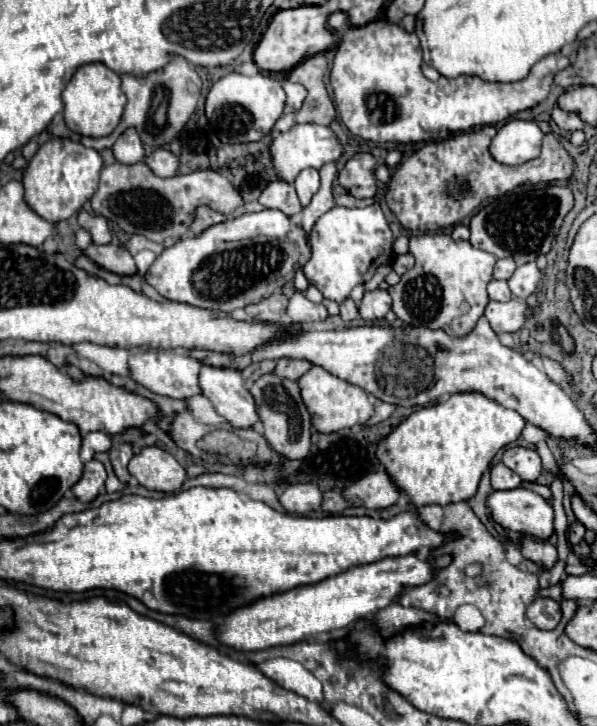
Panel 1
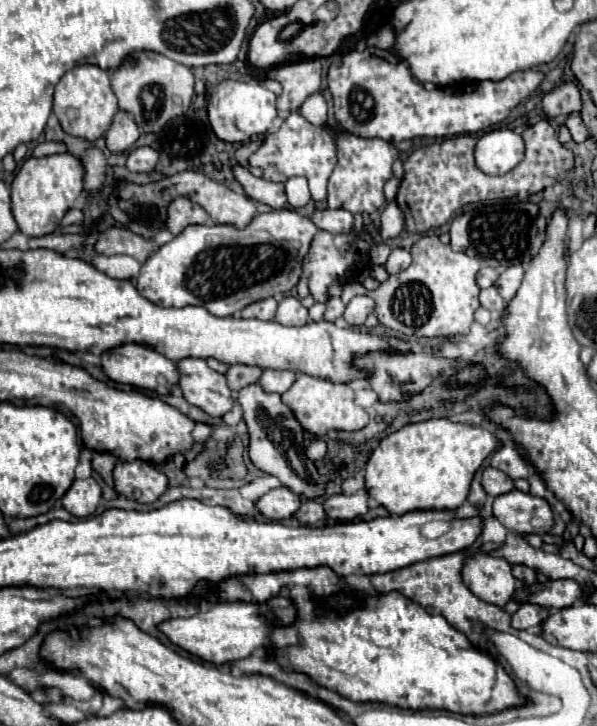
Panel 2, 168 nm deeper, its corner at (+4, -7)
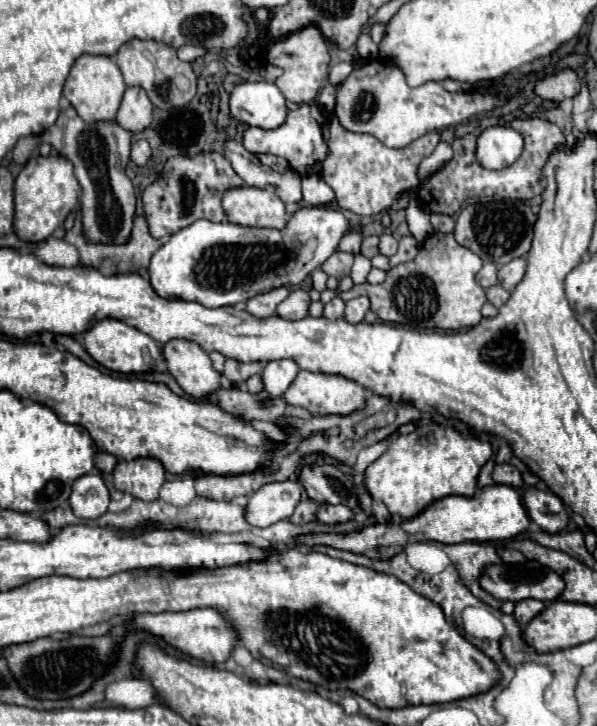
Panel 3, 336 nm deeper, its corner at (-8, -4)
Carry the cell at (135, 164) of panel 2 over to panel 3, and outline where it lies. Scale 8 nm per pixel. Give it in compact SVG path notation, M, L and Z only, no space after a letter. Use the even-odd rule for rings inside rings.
M136 140L132 144L132 150L130 150L130 160L136 164L136 166L144 166L150 158L152 150L150 150L150 144L146 140Z

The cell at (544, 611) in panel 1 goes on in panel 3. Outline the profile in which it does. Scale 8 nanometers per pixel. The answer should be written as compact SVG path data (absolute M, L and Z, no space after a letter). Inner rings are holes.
M520 600L514 604L514 620L520 624L520 626L526 626L538 612L542 612L544 604L538 602L538 600Z

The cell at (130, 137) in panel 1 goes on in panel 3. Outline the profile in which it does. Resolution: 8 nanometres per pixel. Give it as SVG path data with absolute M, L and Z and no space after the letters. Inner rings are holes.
M126 88L118 116L118 124L126 130L140 132L150 126L152 120L152 102L142 88Z

